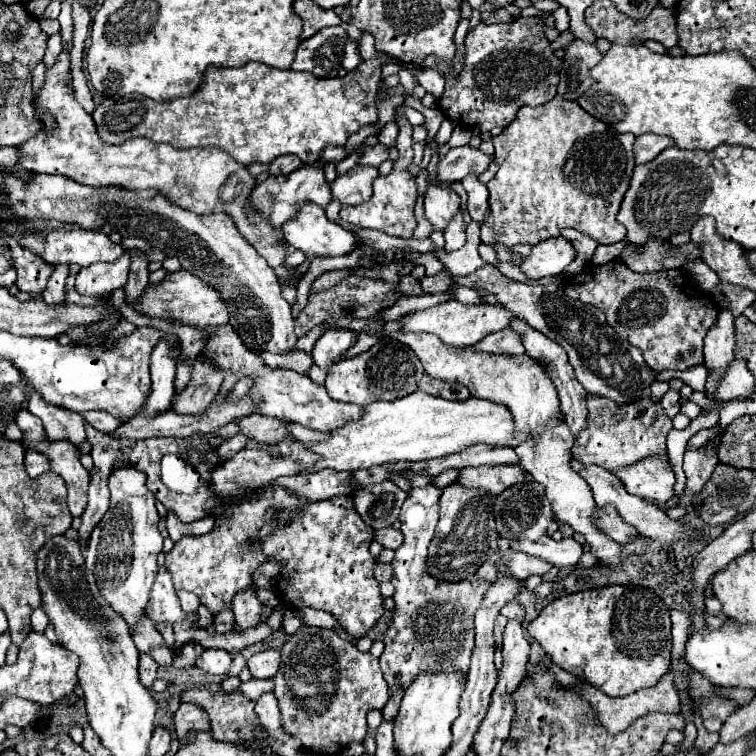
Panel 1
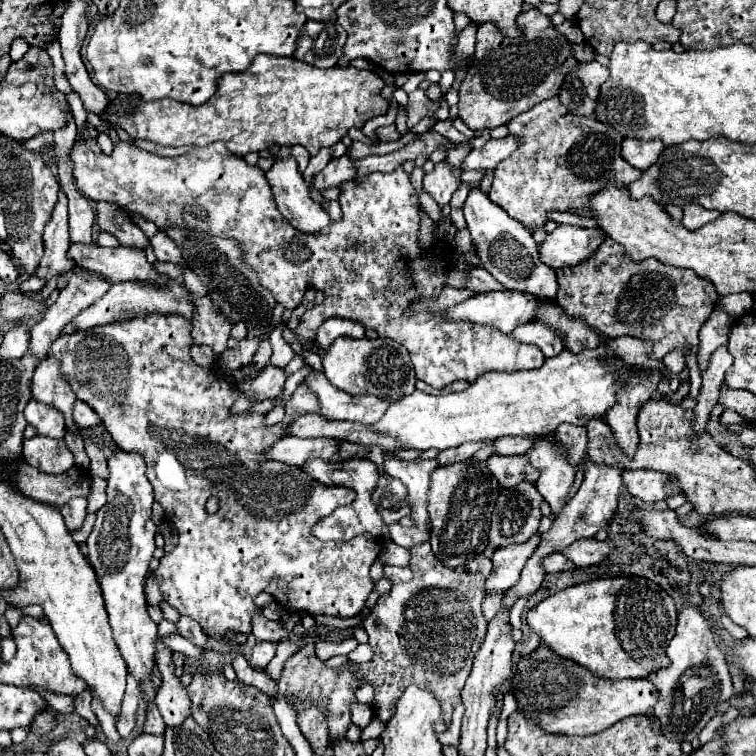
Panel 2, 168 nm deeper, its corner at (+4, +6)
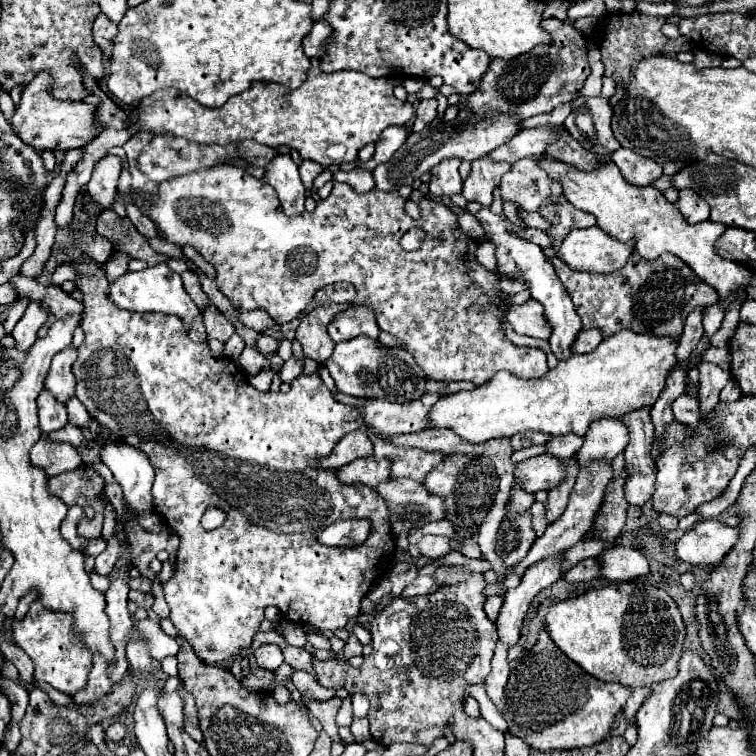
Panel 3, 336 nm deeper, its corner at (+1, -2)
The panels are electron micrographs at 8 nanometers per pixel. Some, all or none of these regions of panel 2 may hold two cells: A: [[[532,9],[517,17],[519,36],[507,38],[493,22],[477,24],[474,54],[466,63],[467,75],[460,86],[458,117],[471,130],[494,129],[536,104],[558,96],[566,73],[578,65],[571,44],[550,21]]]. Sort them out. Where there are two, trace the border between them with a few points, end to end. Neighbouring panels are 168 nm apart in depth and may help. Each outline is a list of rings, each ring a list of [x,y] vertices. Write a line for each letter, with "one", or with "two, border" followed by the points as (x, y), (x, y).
A: one

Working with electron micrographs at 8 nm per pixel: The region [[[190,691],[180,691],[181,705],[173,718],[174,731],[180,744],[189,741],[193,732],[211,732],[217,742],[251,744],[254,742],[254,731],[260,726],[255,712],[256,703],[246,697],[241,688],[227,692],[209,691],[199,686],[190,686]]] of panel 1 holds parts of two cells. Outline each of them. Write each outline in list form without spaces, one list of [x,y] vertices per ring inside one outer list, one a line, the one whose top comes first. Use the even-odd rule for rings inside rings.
[[[190,686],[190,691],[180,691],[181,703],[198,705],[207,713],[210,720],[211,735],[217,742],[251,744],[254,742],[254,731],[260,726],[258,716],[255,712],[256,703],[246,697],[241,688],[236,691],[227,692],[209,691],[199,686]]]
[[[181,703],[173,719],[172,725],[180,744],[189,741],[189,734],[193,732],[211,732],[209,717],[198,705]]]

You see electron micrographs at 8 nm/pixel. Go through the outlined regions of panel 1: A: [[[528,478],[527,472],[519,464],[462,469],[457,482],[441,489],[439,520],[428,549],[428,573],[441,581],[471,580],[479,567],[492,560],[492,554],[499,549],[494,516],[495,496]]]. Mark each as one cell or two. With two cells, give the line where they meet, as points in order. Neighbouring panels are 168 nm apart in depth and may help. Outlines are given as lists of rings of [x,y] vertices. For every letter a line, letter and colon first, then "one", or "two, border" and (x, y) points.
A: two, border (457, 482), (470, 487), (485, 488), (494, 496)

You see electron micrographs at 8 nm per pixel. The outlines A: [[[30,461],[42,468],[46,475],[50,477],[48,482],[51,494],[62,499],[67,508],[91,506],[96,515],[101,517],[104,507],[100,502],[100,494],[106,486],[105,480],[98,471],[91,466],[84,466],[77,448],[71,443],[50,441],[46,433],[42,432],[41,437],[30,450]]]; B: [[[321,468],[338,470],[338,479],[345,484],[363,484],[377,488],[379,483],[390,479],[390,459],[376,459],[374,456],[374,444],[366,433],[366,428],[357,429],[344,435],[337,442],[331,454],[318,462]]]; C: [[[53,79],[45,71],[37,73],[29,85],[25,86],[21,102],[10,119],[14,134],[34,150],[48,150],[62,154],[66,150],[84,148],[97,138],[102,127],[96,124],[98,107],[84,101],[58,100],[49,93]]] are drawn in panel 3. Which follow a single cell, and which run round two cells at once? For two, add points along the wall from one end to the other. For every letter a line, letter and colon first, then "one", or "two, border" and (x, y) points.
A: two, border (83, 465), (54, 474), (50, 478)
B: two, border (373, 456), (356, 458), (337, 469)
C: one

